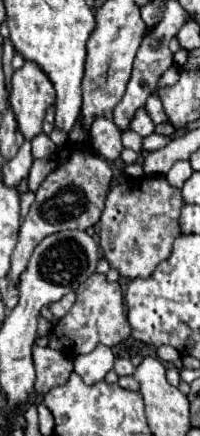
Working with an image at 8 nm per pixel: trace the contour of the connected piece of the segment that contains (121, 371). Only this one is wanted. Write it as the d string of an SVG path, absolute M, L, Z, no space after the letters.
M119 357L119 359L115 359L113 371L117 375L133 375L135 373L135 365L129 361L129 357Z

